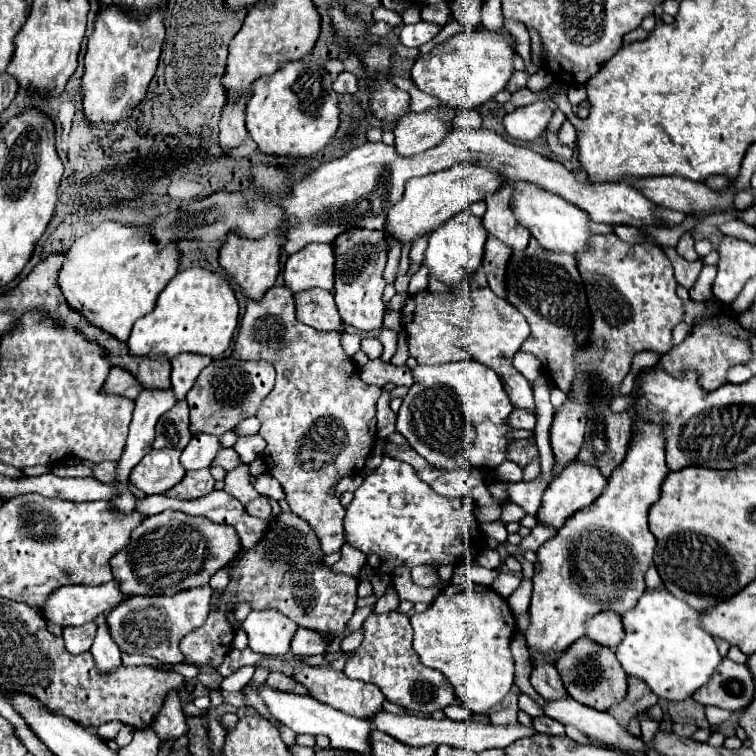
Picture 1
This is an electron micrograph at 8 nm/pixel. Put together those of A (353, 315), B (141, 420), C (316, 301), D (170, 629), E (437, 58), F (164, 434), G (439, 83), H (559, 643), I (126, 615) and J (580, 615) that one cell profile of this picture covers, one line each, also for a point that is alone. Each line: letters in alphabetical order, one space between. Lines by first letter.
A
B
C
D I
E G
F
H J

